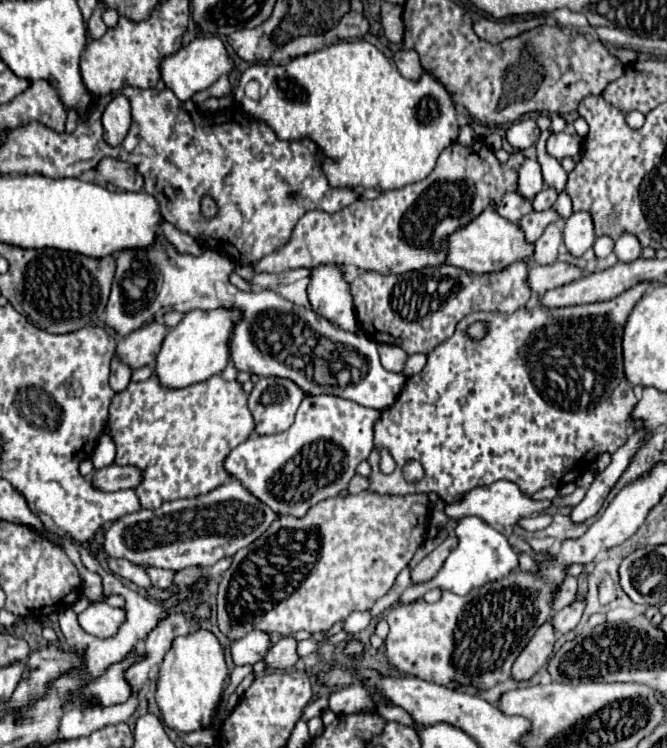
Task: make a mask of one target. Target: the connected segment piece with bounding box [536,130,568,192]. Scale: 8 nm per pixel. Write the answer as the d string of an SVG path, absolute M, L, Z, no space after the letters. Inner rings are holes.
M544 130L536 142L536 152L538 152L538 162L542 166L542 174L544 174L544 182L546 186L550 188L556 188L556 192L562 192L564 186L566 186L566 180L568 180L568 174L564 172L564 168L560 166L560 162L556 158L552 158L548 152L546 152L546 140L552 132L550 130Z

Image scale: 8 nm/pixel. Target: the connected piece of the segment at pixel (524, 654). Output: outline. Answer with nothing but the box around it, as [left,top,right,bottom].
[512,622,556,680]

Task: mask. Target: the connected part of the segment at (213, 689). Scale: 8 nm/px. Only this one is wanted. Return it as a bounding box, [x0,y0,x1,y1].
[156,628,228,732]

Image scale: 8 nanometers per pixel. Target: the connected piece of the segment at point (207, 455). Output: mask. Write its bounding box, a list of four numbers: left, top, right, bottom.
[108,374,254,508]

